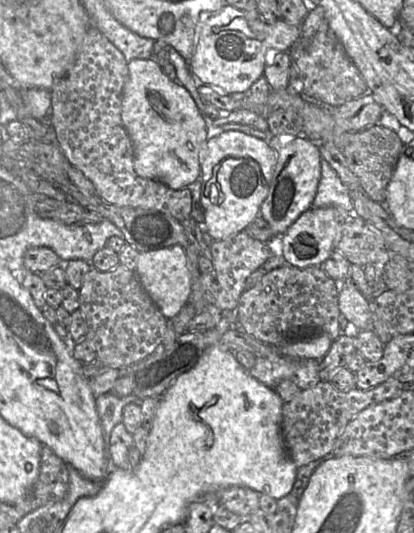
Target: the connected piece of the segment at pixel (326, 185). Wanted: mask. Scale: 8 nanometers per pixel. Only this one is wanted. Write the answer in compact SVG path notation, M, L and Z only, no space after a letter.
M321 158L321 178L312 207L334 207L340 212L354 213L350 190L345 186L329 163Z

